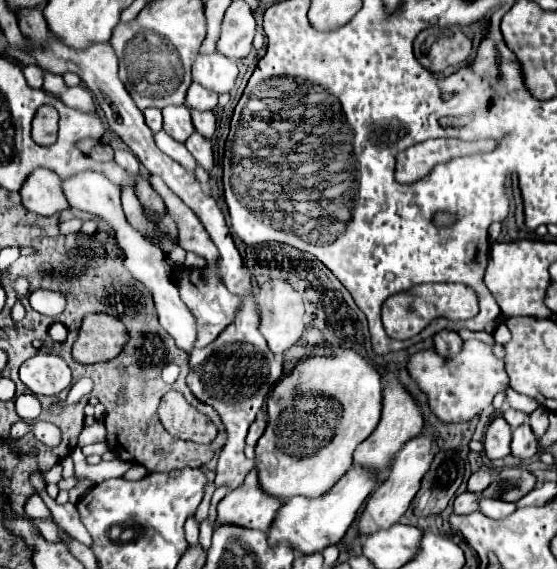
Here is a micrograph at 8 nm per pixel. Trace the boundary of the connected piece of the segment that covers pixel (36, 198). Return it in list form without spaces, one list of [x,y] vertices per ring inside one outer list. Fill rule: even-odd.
[[[48,168],[30,172],[26,184],[20,188],[20,198],[26,210],[40,216],[52,216],[70,206],[60,190],[60,176]]]

